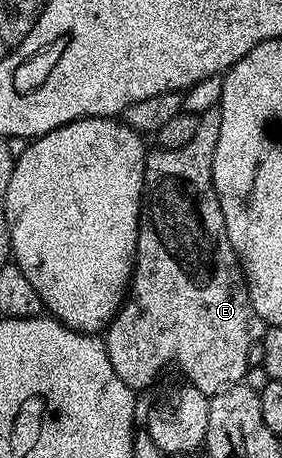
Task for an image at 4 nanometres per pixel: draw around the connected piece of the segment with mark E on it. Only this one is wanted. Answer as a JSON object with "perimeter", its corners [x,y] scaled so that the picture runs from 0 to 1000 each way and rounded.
{"perimeter":[[[773,236],[727,240],[699,260],[699,293],[684,293],[660,319],[642,328],[585,328],[564,323],[550,332],[525,330],[507,352],[507,434],[493,448],[493,509],[486,511],[486,537],[479,539],[479,590],[457,622],[457,644],[440,653],[422,683],[404,690],[394,705],[372,718],[379,745],[379,771],[387,790],[401,790],[401,808],[415,808],[415,825],[443,834],[472,852],[521,847],[564,821],[574,803],[610,795],[638,803],[663,819],[660,836],[695,847],[713,860],[766,865],[794,847],[851,836],[876,812],[876,793],[890,786],[890,766],[908,766],[911,753],[929,745],[940,723],[940,703],[897,677],[897,659],[876,640],[876,614],[862,600],[858,583],[826,546],[826,537],[805,517],[798,502],[798,476],[784,467],[784,441],[762,421],[755,406],[755,328],[770,328],[770,293],[784,293],[784,249]]]}

